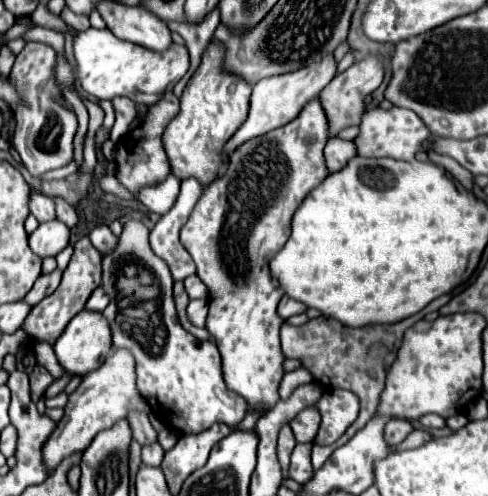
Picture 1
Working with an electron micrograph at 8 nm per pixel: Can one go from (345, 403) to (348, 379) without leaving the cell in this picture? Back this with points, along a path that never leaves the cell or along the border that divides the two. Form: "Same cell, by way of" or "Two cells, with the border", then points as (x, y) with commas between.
Two cells, with the border (314, 442), (320, 446), (334, 444), (359, 416), (359, 398), (353, 392), (344, 389), (326, 390)

